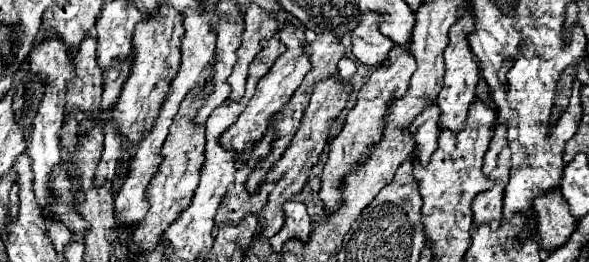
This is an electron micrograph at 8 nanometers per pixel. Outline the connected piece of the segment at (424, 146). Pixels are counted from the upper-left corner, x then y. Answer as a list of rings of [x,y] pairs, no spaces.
[[[437,101],[431,103],[429,107],[425,107],[425,111],[421,115],[415,117],[413,123],[409,123],[407,131],[415,137],[415,153],[413,153],[413,159],[417,159],[421,165],[429,163],[429,157],[435,153],[437,149],[437,135],[441,131],[439,127],[439,105]]]

